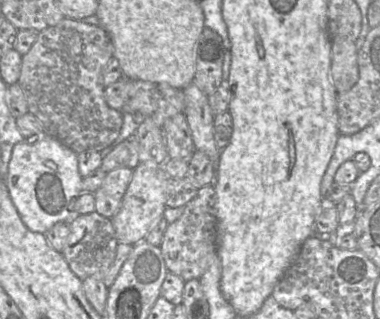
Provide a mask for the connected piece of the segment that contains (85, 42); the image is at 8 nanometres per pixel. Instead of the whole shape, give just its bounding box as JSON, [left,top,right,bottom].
[17,17,123,154]

